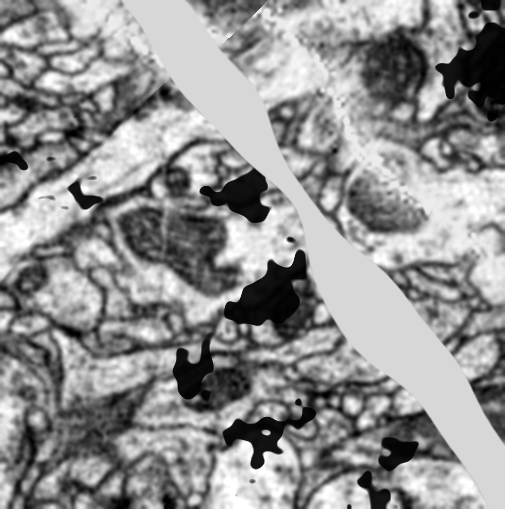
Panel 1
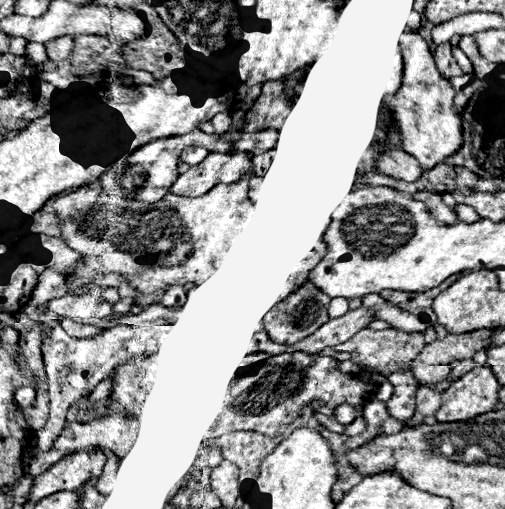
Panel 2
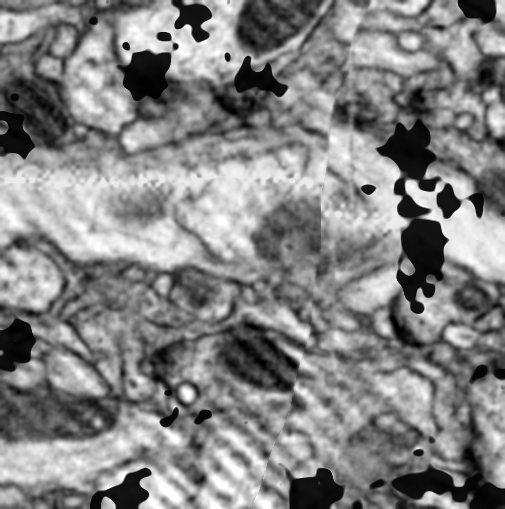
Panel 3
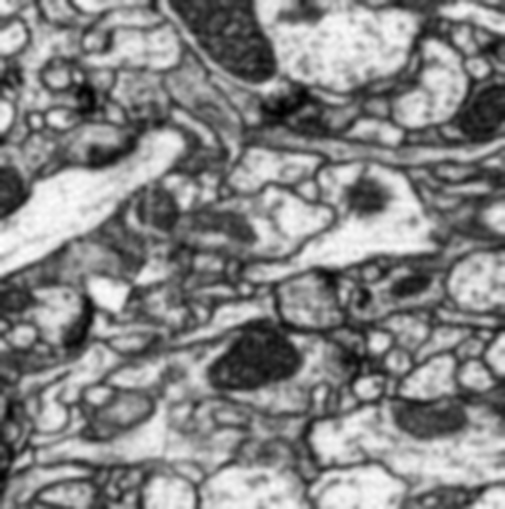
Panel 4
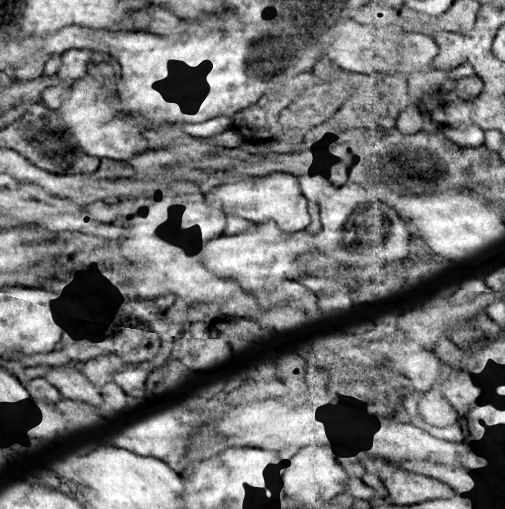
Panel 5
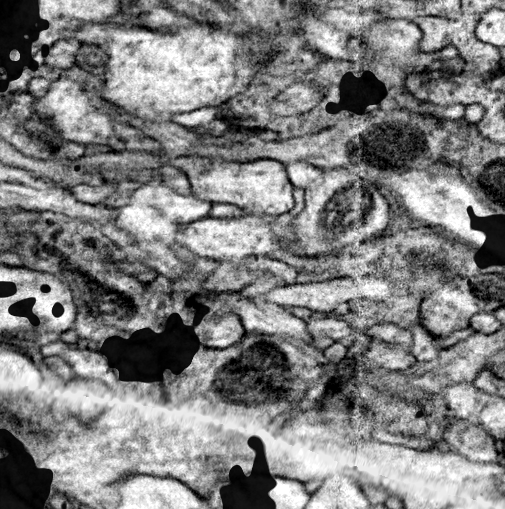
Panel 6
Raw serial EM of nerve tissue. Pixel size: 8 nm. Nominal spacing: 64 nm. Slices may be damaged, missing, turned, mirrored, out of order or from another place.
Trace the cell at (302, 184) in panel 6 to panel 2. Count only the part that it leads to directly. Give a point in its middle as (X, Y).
(193, 156)

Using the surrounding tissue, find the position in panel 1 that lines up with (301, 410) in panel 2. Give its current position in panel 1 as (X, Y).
(258, 413)

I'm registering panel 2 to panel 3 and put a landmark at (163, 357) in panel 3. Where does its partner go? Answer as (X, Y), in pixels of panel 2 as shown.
(370, 378)

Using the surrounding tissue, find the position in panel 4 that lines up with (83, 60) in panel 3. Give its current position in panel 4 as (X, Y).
(443, 59)

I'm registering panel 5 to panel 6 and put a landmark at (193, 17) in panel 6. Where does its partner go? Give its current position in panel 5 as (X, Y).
(204, 24)

